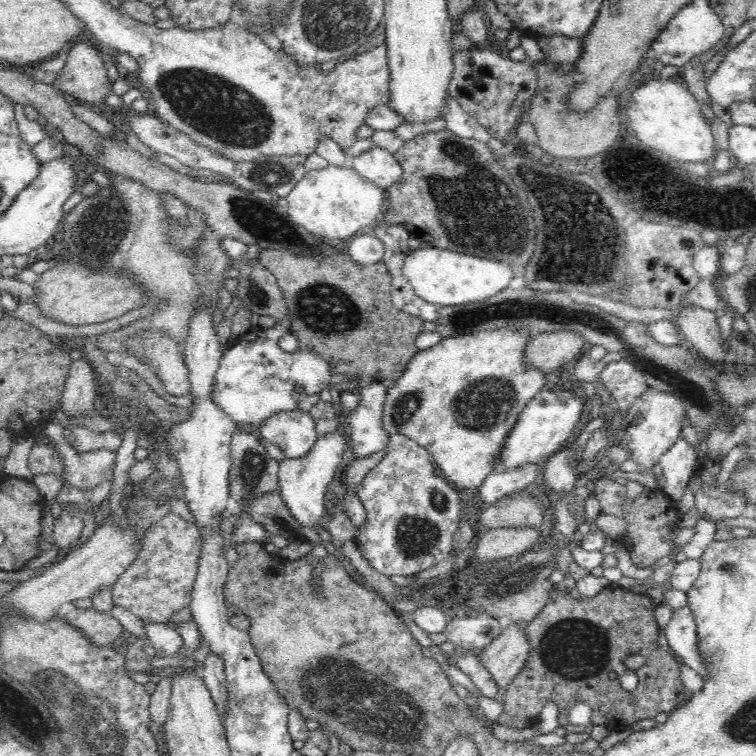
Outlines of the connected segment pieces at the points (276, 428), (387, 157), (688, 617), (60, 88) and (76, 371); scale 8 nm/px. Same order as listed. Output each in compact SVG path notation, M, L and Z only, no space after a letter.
M298 406L272 415L258 432L261 439L278 446L288 458L305 455L318 440L314 419Z
M374 146L350 160L350 166L362 177L388 190L401 178L403 168L395 155Z
M687 602L682 608L673 610L672 618L665 628L665 635L671 650L678 657L682 656L684 662L706 680L706 668L697 651L697 624Z
M76 39L76 43L68 48L68 56L62 70L57 72L57 77L52 82L52 86L56 91L62 94L68 93L76 99L92 102L95 105L105 105L104 98L112 94L112 83L115 81L115 76L107 73L106 65L100 59L98 49L89 41Z
M83 356L79 361L72 362L69 377L63 384L61 396L61 409L67 416L88 416L96 414L94 399L94 368L87 358Z

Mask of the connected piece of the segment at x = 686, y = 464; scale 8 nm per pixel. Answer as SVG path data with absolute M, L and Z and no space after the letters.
M681 437L676 443L658 460L663 470L665 482L663 491L675 501L682 500L684 489L690 481L697 466L698 456L694 447Z

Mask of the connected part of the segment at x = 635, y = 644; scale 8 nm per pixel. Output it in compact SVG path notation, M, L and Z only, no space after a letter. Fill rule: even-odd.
M614 585L591 597L573 598L557 589L550 590L550 598L544 608L525 626L525 633L531 646L527 663L514 680L495 696L496 702L503 706L503 712L496 723L514 728L531 728L537 724L545 704L557 705L560 710L559 722L566 727L568 733L585 730L582 725L572 725L567 721L567 713L575 704L589 704L592 708L593 724L608 724L612 730L618 728L618 732L624 730L624 726L630 726L637 720L644 720L644 717L655 717L659 712L666 712L669 715L686 698L685 688L680 679L680 667L658 666L662 653L656 645L658 628L652 599L644 593L632 593ZM638 653L645 657L645 664L635 670L639 684L633 692L624 691L620 687L618 676L622 676L630 668L622 668L622 664L626 656Z

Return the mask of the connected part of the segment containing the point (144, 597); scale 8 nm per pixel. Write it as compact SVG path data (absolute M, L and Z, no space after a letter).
M168 511L147 530L136 560L114 583L111 590L113 606L122 606L146 624L169 623L178 610L184 610L190 604L200 554L202 533L198 527Z

